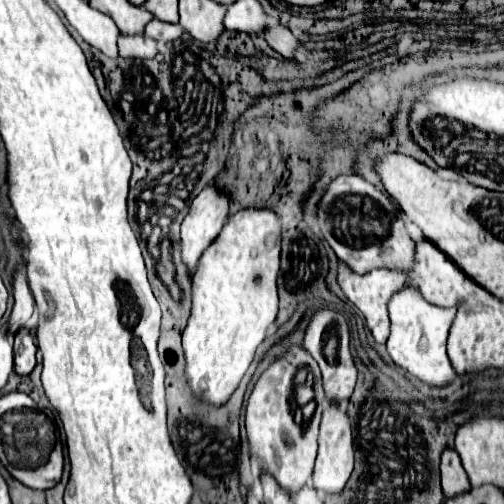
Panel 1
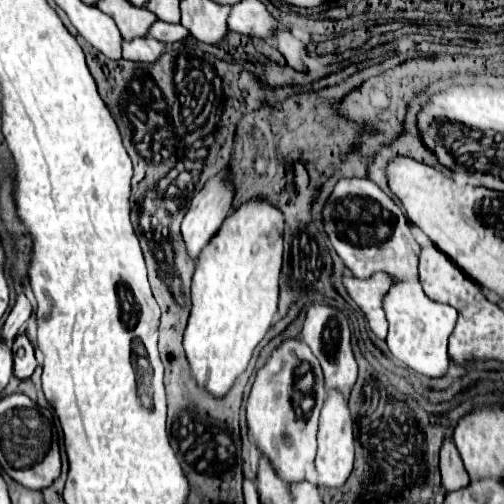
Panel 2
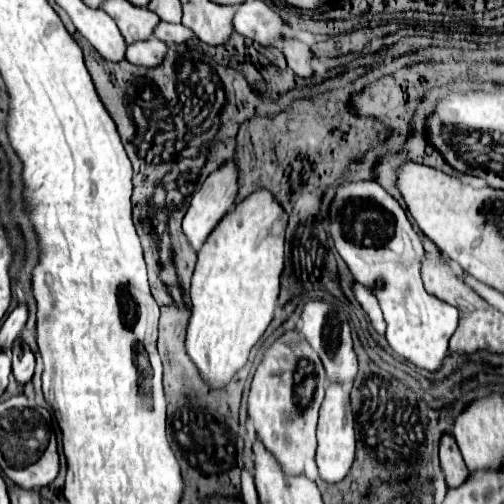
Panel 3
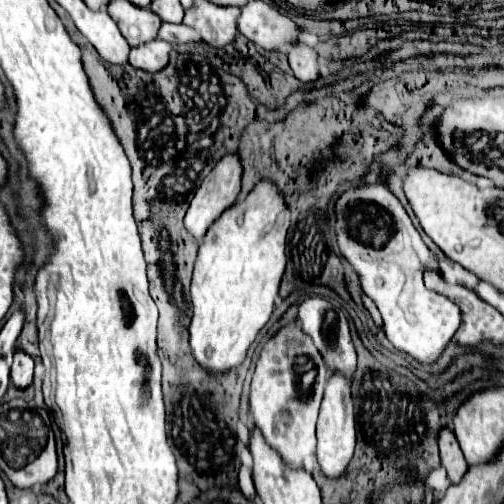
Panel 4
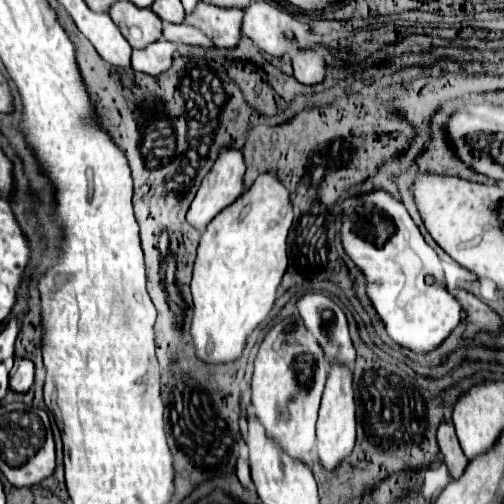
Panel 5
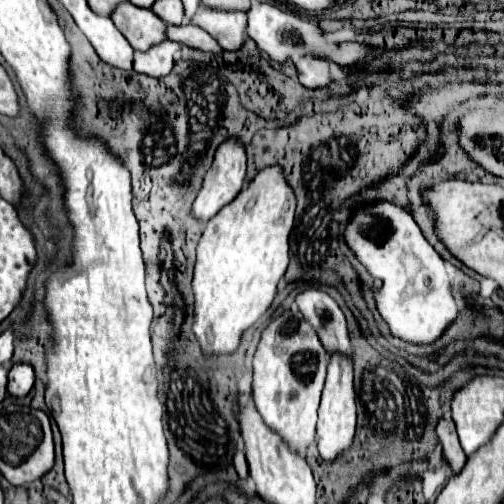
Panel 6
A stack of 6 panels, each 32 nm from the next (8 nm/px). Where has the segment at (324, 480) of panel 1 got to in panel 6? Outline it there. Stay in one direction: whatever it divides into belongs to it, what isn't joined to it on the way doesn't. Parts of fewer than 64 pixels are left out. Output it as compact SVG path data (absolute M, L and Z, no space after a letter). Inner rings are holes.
M340 352L330 354L328 376L322 390L322 402L318 408L318 450L328 462L336 460L354 440L356 428L356 392L354 392L354 368L348 356Z

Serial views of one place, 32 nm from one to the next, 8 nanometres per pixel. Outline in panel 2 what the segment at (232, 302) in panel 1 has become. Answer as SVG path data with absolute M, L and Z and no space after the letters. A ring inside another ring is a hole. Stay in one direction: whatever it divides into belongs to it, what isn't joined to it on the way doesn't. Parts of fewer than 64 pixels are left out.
M260 196L260 200L248 200L248 204L242 204L240 208L236 208L224 220L220 232L216 232L212 242L208 242L204 246L204 252L200 252L200 256L198 256L196 272L192 276L192 312L190 312L188 328L186 328L186 334L184 334L184 350L186 350L186 356L188 356L190 368L192 368L192 376L196 378L196 382L200 386L206 386L206 390L214 396L224 396L230 390L230 386L236 382L236 378L246 370L256 344L260 344L260 340L264 338L264 334L268 332L268 328L274 322L274 314L278 310L278 276L280 276L280 270L282 270L282 234L284 234L284 214L274 204L268 204L268 200L264 200L264 196Z

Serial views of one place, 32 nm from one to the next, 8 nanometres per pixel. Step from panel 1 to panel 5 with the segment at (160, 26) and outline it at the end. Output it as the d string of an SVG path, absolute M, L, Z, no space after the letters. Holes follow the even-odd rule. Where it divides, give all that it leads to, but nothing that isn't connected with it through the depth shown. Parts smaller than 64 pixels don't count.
M164 24L164 40L176 42L176 44L194 44L202 48L216 48L212 40L204 36L198 28L192 28L190 24Z

